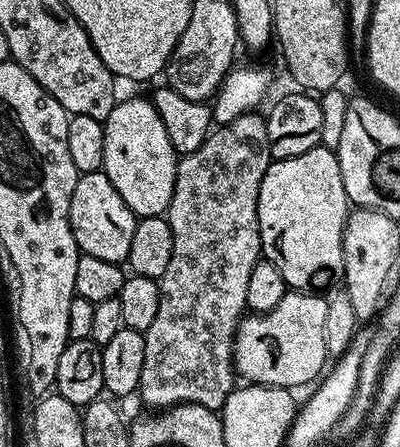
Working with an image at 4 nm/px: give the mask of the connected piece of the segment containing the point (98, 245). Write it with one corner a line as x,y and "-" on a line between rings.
96,170
78,177
69,205
69,228
72,245
78,246
81,254
96,256
98,260
124,263
131,252
131,236
135,236
138,221
138,215
134,214
104,172

